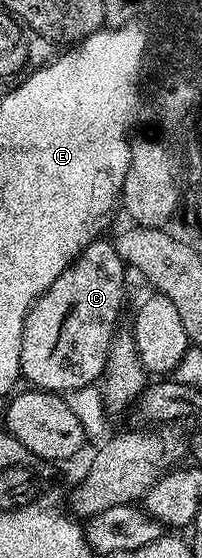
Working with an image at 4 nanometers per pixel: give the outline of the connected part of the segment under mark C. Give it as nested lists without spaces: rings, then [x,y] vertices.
[[[99,237],[78,254],[52,281],[52,285],[43,295],[38,296],[30,307],[24,321],[24,333],[20,345],[21,378],[27,379],[27,384],[43,391],[65,393],[81,387],[97,384],[106,370],[108,353],[119,326],[118,318],[122,315],[122,302],[126,299],[128,284],[126,282],[127,266],[116,253],[113,242],[109,238]]]

